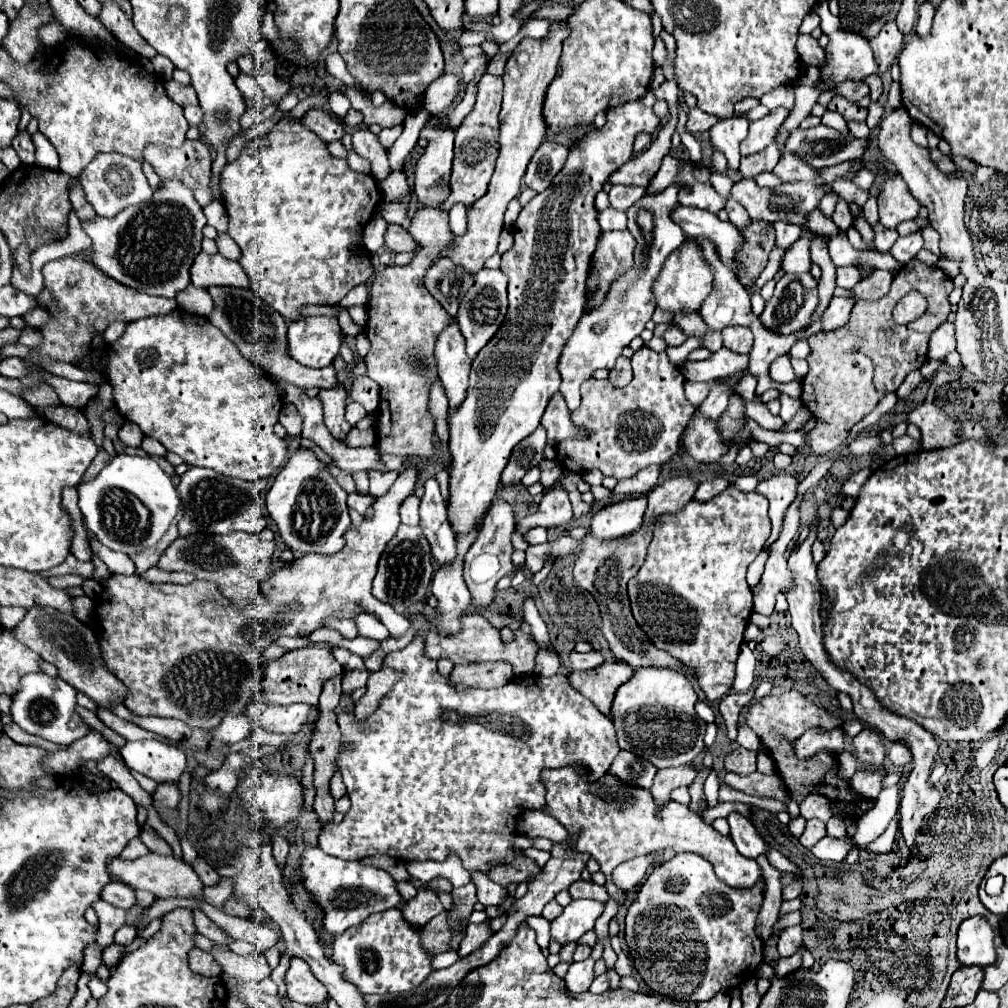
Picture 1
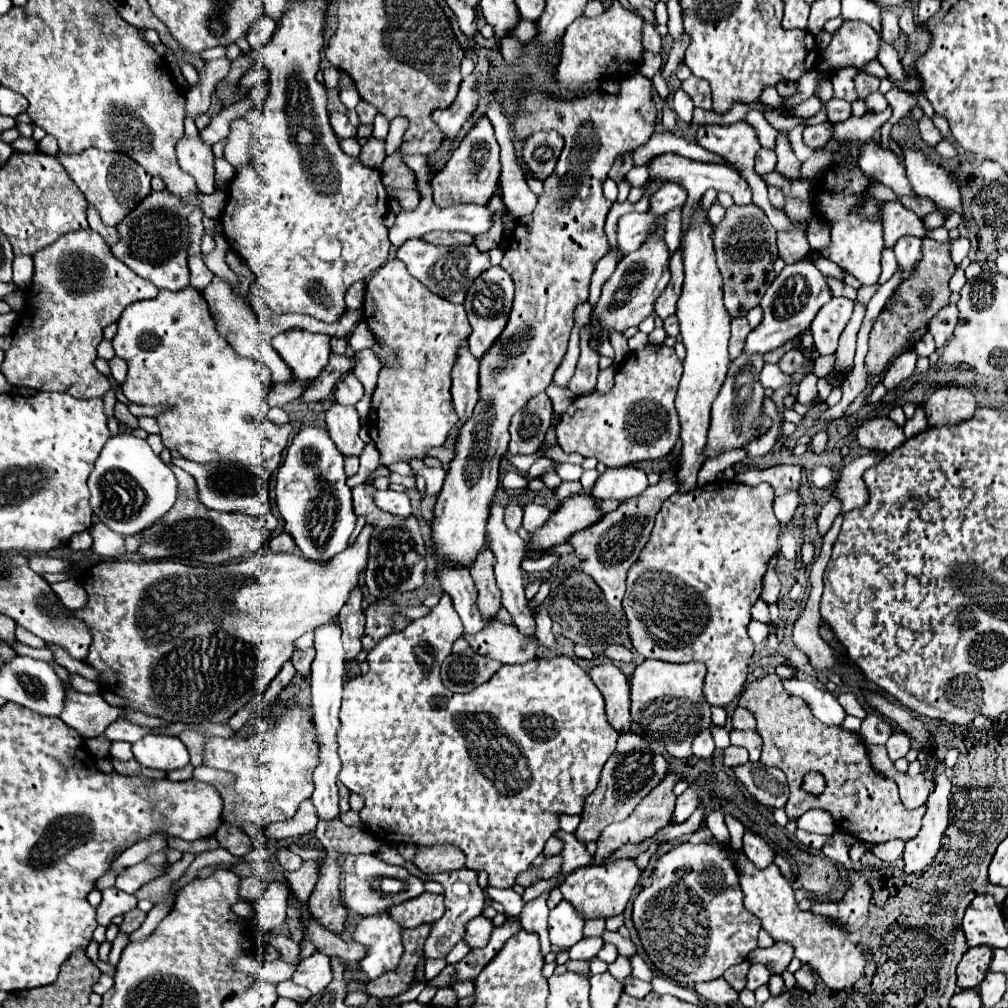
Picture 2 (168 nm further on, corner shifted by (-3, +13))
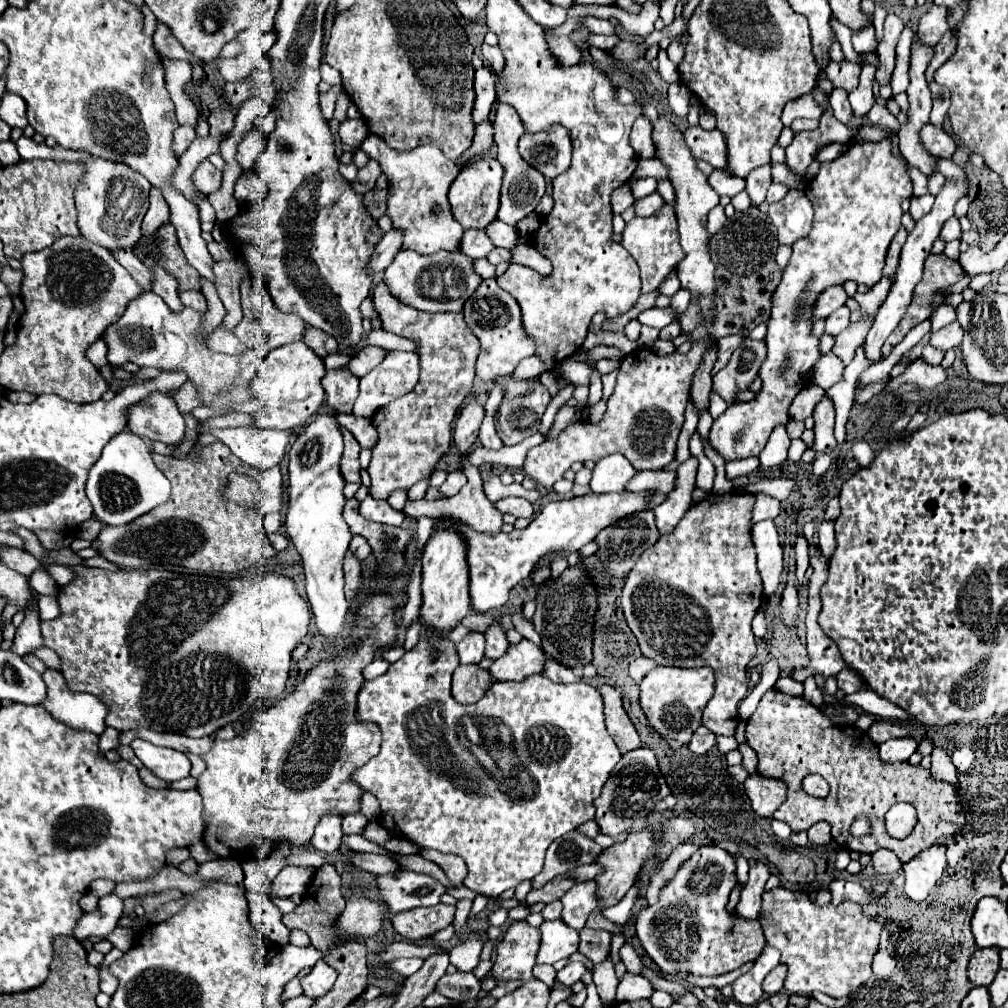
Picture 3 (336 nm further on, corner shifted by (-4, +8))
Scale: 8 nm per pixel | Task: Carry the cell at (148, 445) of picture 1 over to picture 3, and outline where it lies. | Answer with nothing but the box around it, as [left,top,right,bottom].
[128,394,186,444]

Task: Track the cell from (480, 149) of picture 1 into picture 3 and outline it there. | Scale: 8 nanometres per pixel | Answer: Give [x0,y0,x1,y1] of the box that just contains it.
[448,156,502,228]

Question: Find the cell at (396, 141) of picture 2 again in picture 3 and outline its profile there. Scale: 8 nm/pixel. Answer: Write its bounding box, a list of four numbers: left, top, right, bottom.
[350,159,382,195]

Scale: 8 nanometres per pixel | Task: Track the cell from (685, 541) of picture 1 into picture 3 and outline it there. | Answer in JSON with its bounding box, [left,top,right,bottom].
[622,494,762,736]

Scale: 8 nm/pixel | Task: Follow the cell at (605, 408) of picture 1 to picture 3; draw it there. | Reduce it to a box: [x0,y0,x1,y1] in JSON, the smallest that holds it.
[524,344,702,488]

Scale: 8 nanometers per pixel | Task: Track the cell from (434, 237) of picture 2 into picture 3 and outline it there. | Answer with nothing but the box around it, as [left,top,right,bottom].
[460,230,494,258]

